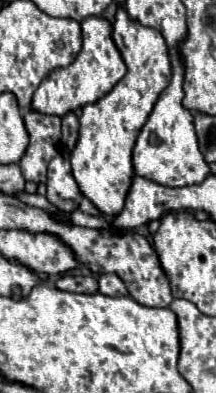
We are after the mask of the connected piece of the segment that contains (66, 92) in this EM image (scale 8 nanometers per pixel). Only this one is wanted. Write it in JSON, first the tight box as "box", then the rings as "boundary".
{"box":[31,17,127,117],"boundary":[[[87,17],[81,23],[81,29],[83,29],[83,49],[79,51],[77,59],[71,65],[51,71],[41,81],[41,85],[37,87],[37,91],[33,95],[33,103],[31,103],[31,107],[35,111],[63,117],[69,111],[95,103],[125,77],[127,67],[125,67],[125,61],[123,61],[117,45],[113,43],[111,21],[107,21],[105,17]]]}

